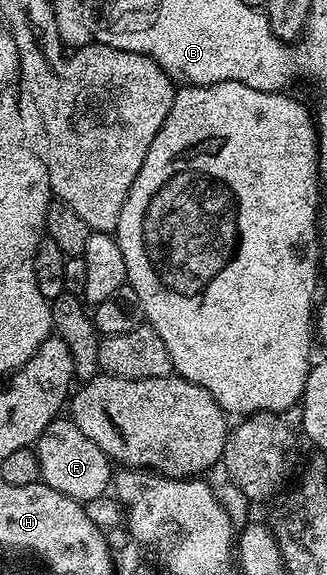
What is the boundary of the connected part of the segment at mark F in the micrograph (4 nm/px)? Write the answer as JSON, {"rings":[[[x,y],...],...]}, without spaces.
{"rings":[[[55,419],[52,423],[48,423],[48,427],[44,427],[44,431],[38,437],[36,452],[42,484],[68,495],[74,501],[85,503],[105,494],[111,488],[110,458],[69,419]]]}

